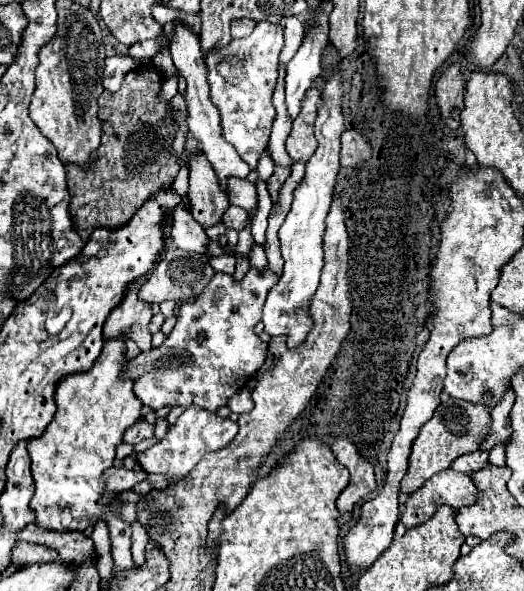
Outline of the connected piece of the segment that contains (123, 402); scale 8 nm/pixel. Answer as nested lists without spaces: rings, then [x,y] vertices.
[[[107,338],[91,370],[63,376],[55,386],[57,412],[53,420],[39,438],[27,440],[35,482],[31,508],[37,514],[37,526],[57,532],[85,530],[97,518],[105,518],[109,524],[113,574],[134,566],[131,528],[111,510],[115,494],[109,494],[101,482],[101,472],[113,464],[115,446],[123,440],[125,428],[141,416],[141,400],[133,392],[133,380],[123,374],[129,362],[125,350],[125,338]]]

